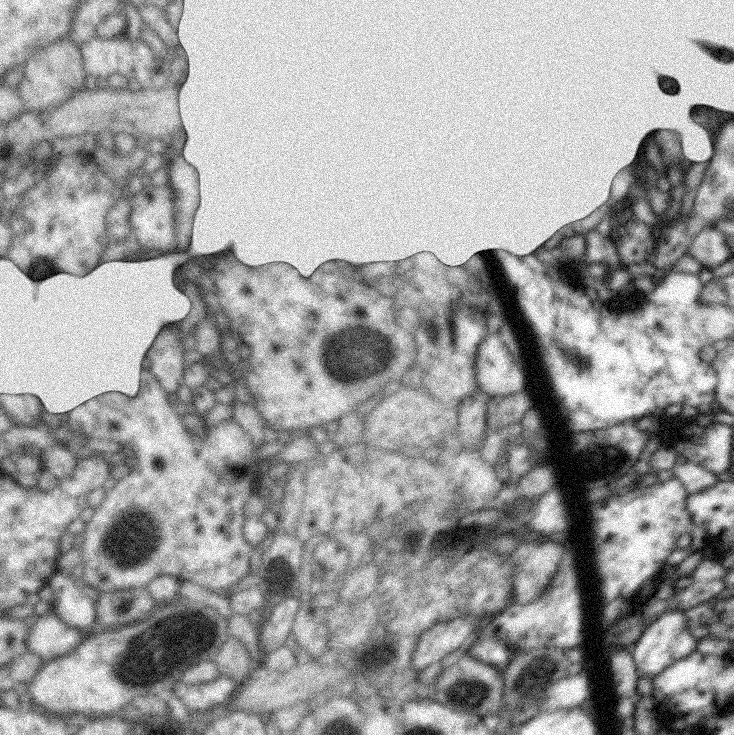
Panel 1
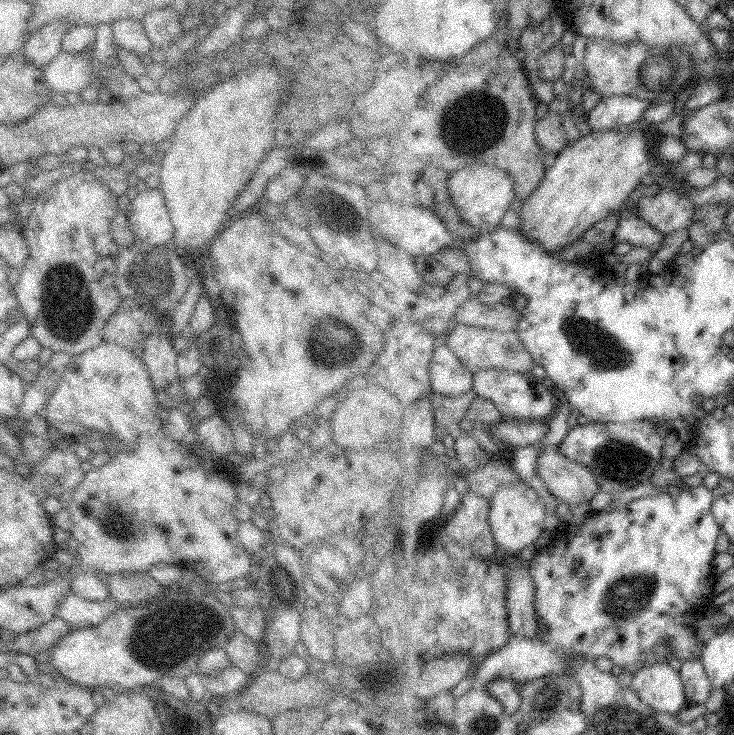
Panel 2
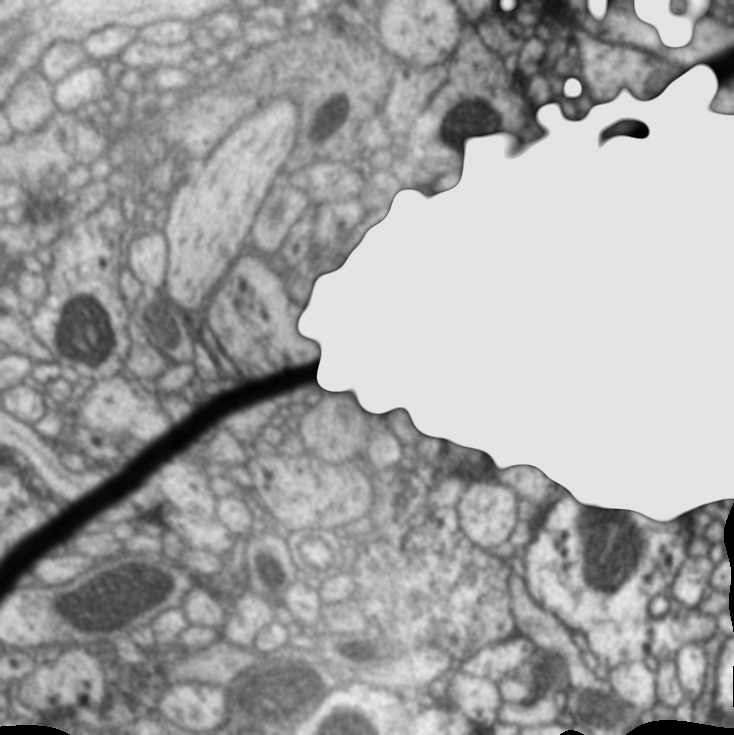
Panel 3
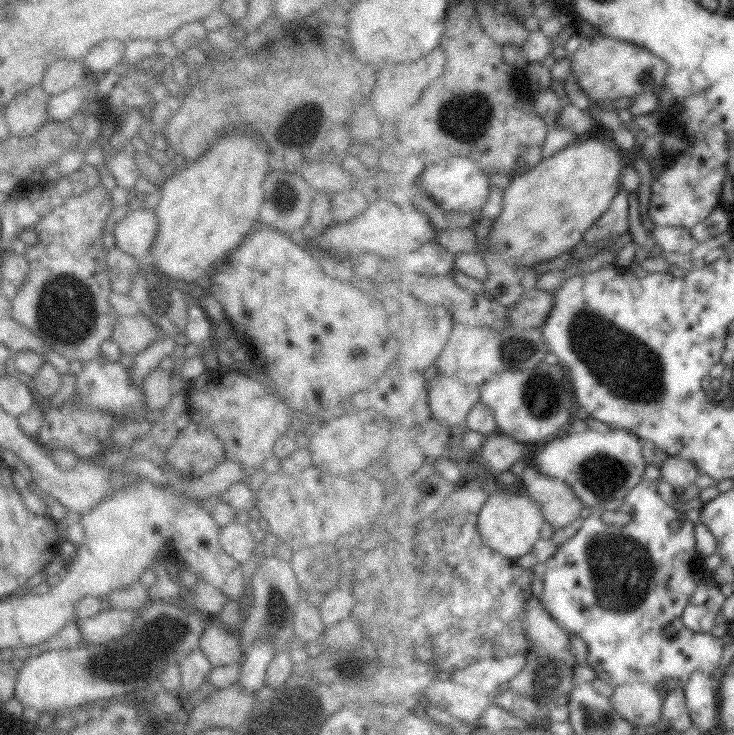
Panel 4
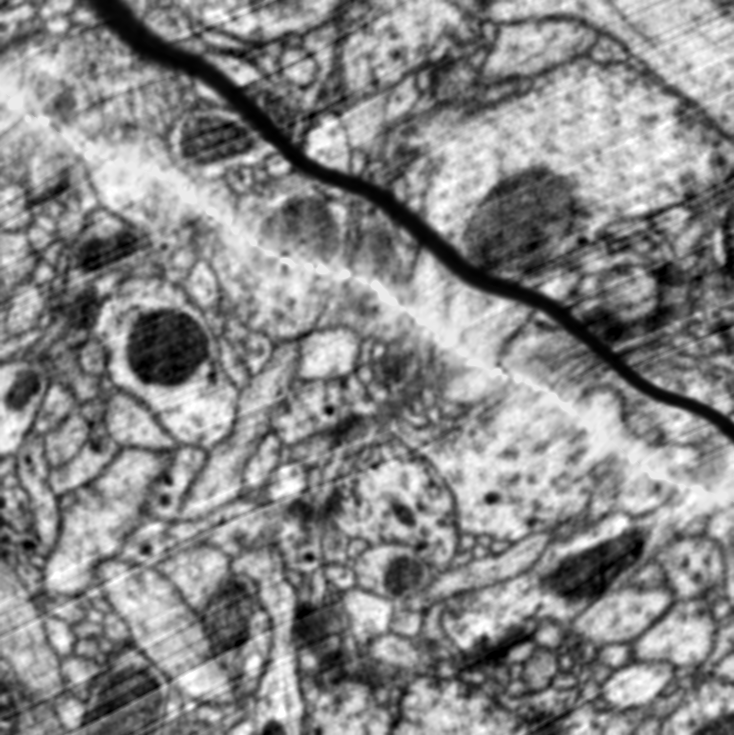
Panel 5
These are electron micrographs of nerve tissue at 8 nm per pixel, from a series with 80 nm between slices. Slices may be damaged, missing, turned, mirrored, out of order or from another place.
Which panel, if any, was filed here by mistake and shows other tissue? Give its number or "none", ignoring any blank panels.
5

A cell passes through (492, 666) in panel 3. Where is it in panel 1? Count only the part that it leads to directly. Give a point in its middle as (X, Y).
(611, 551)

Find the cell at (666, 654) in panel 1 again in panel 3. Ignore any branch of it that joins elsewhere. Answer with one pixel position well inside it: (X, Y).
(693, 662)

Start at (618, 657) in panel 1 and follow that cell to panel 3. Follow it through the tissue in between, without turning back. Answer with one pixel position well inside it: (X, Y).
(671, 695)

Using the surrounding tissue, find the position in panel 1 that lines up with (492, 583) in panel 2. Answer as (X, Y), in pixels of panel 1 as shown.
(510, 566)

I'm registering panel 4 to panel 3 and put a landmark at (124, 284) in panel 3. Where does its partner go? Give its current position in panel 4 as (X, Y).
(110, 255)

